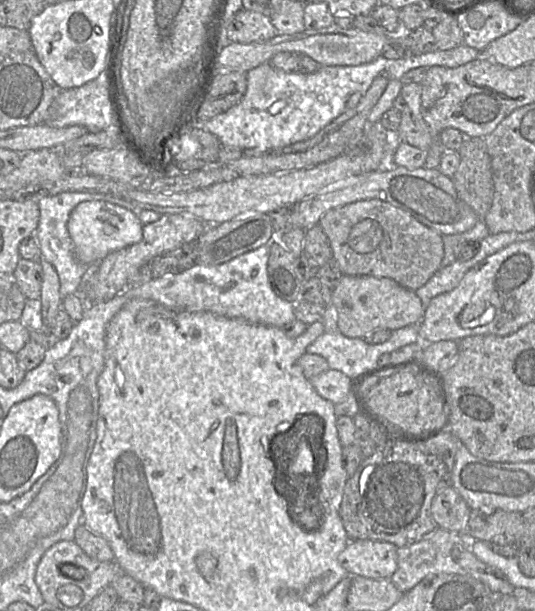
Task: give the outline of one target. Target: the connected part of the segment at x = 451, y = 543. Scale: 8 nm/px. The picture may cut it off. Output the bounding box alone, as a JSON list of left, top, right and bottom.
[390,528,515,595]

